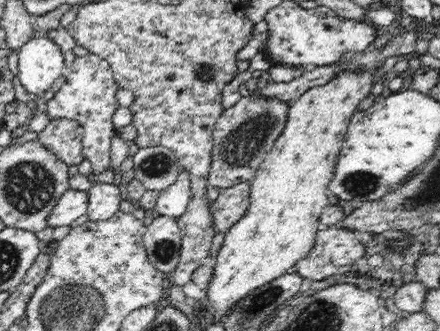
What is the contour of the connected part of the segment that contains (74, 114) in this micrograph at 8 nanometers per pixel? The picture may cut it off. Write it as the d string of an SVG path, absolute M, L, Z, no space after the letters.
M88 54L78 57L66 71L64 84L46 101L46 114L50 120L70 119L82 126L82 159L91 163L95 176L104 173L110 165L110 145L112 138L118 135L114 125L114 113L120 109L116 98L119 85L113 76L110 64L102 57Z

